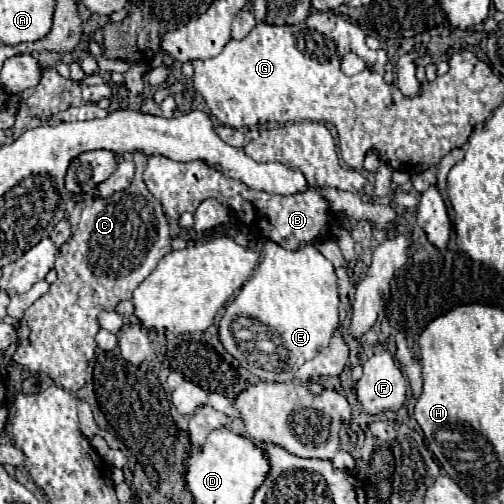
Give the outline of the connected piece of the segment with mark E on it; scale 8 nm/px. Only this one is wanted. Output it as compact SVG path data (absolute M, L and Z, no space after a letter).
M266 241L258 269L220 319L220 341L258 379L292 381L298 367L328 345L338 327L338 301L334 267L314 245L288 251Z

